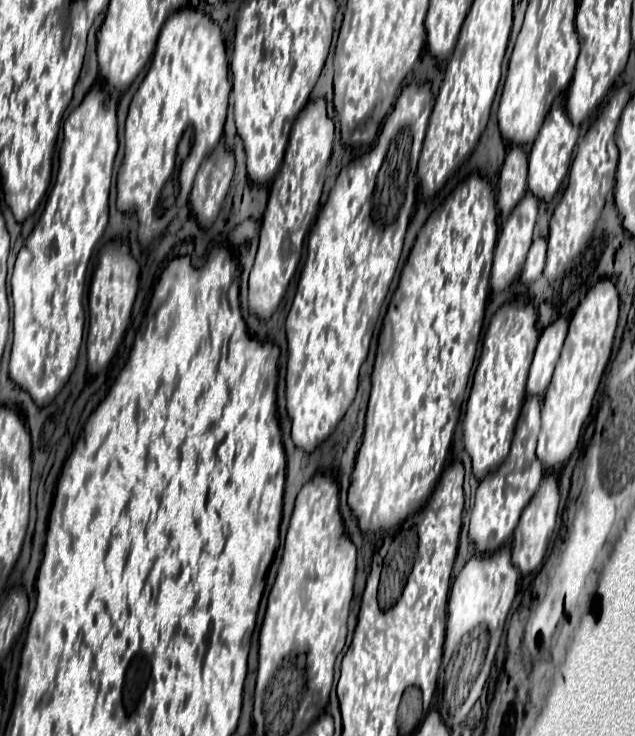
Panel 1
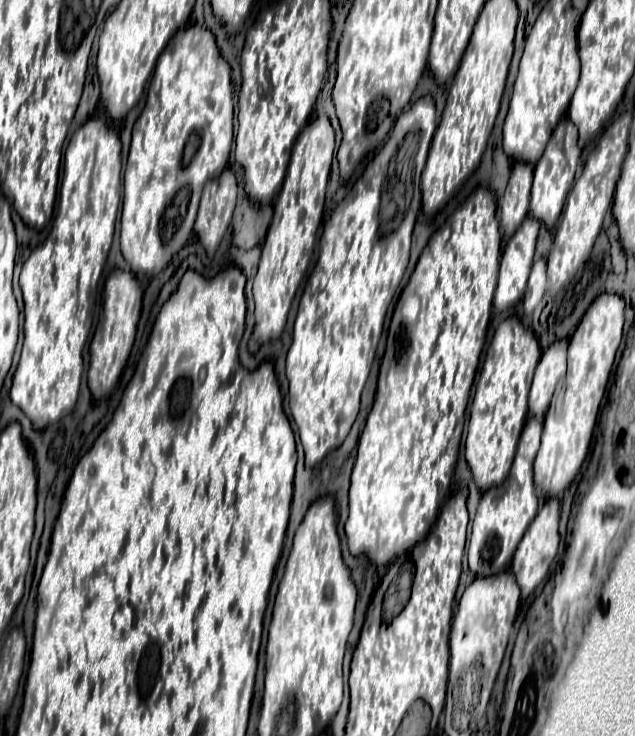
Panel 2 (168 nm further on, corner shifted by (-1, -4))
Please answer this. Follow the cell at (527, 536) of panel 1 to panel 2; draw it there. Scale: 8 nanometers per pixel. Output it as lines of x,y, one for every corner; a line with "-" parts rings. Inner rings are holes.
559,497
547,499
543,503
543,507
539,509
537,517
527,527
527,531
525,531
517,551
515,551
511,571
513,571
513,575
515,575
515,579
521,587
521,597
523,599
527,599
537,589
537,585
545,579
545,575
549,571
549,565
557,555
557,549
559,549
559,531
557,531
557,527
559,527
559,509
561,509

